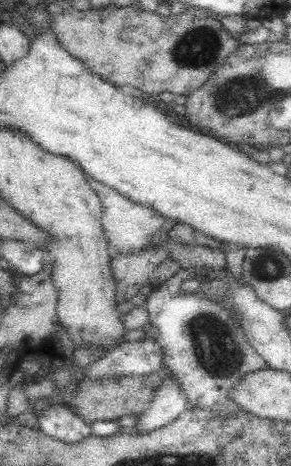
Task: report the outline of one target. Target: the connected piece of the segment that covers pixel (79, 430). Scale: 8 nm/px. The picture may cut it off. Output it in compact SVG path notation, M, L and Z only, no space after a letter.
M52 403L52 407L38 417L38 429L44 435L64 443L78 443L92 435L92 427L60 403Z

